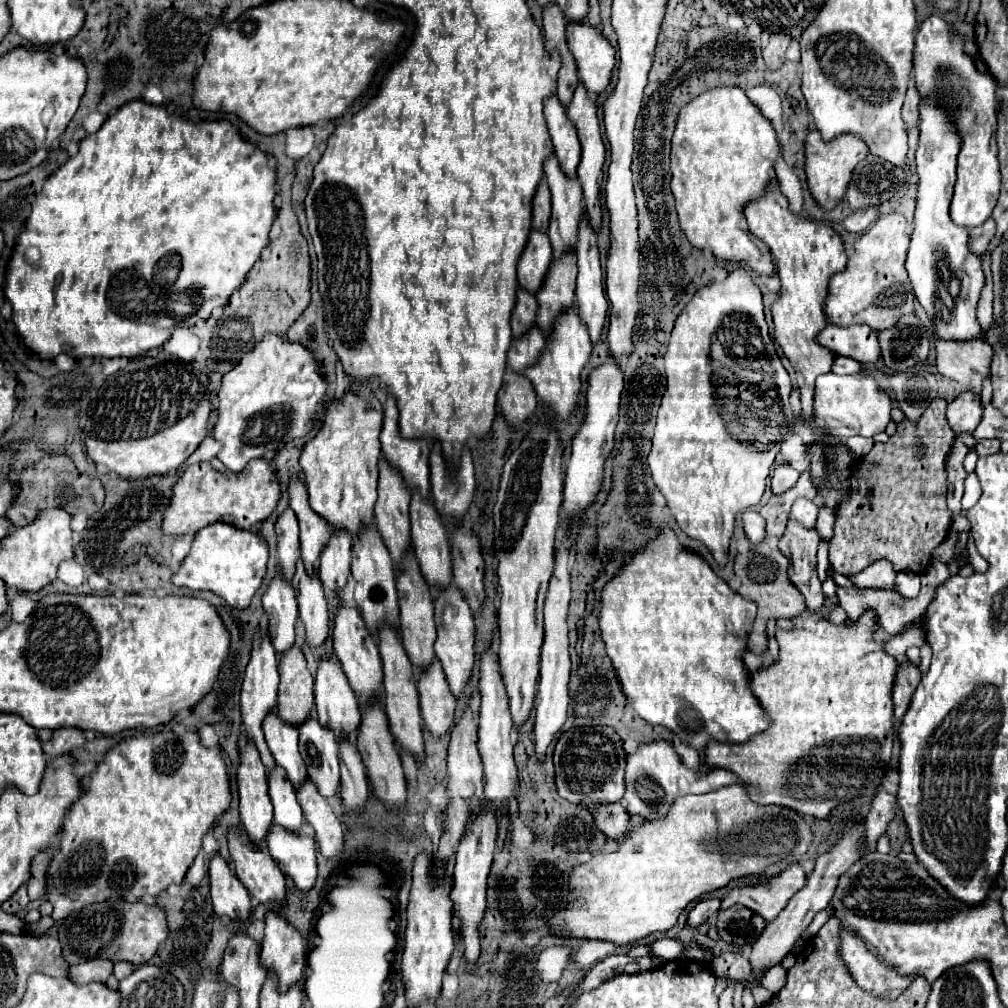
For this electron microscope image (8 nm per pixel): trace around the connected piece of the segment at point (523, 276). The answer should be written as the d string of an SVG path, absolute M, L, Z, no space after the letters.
M532 231L524 255L518 261L518 283L528 293L536 295L538 289L544 285L544 277L552 265L552 245L548 235Z

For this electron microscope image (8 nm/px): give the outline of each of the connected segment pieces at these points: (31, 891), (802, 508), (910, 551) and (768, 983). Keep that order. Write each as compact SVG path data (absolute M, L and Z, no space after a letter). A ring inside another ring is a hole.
M46 851L38 853L32 861L32 879L28 881L28 895L32 901L40 901L46 897L46 865L48 865Z
M798 499L798 501L792 505L790 517L796 519L796 521L800 521L806 529L814 529L814 523L816 523L818 511L820 511L820 507L818 507L814 501Z
M936 397L916 423L906 419L904 423L898 425L896 435L892 435L886 443L874 443L872 451L856 461L852 477L854 491L850 495L850 501L844 501L836 509L834 537L830 539L830 565L836 573L852 577L852 573L860 573L860 569L866 569L868 565L872 565L876 559L882 557L890 559L896 571L914 571L922 575L924 569L928 569L928 565L932 563L934 549L944 541L952 525L952 511L946 507L948 495L946 459L952 449L954 437L956 435L946 421L946 401ZM890 441L914 441L914 443L896 445Z
M774 965L774 967L764 975L762 987L766 987L770 993L778 993L778 991L784 987L784 981L786 981L786 969L784 969L782 965Z

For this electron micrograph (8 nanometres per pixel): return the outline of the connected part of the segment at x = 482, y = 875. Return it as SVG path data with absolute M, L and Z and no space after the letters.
M484 805L476 821L466 831L458 853L456 853L456 865L452 873L452 889L450 899L454 903L452 915L458 919L458 933L456 937L464 943L464 959L468 965L476 965L480 959L480 925L486 913L486 889L488 889L488 873L492 865L492 855L496 849L496 821L490 813L486 813Z

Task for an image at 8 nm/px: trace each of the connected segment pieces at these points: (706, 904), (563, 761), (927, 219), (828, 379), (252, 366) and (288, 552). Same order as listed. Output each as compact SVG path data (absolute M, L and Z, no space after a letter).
M704 899L700 901L688 915L688 925L690 927L700 927L702 923L706 923L706 919L710 915L714 915L720 907L720 899Z
M574 727L564 731L554 749L556 787L562 799L588 809L618 803L624 797L626 751L620 735L612 727Z
M922 101L920 103L920 143L916 151L916 167L918 167L918 205L916 205L916 215L914 215L914 233L912 241L908 247L908 257L906 257L906 269L914 285L916 299L920 305L926 309L928 319L934 325L934 331L938 337L944 337L948 341L970 341L980 335L982 327L976 319L976 305L980 299L980 293L986 285L986 275L982 271L982 257L970 251L968 245L968 229L952 223L950 219L950 199L952 199L952 189L956 183L956 155L960 151L960 137L956 137L956 129L950 125L948 115L934 103Z
M834 373L820 375L816 379L816 395L814 395L814 423L806 425L800 421L800 435L804 443L814 443L822 433L830 433L834 437L848 439L852 435L874 437L882 433L886 425L892 421L892 399L886 391L882 391L874 377L840 377Z
M266 333L264 339L250 353L246 353L232 371L222 377L218 419L212 429L214 437L224 445L218 453L218 459L226 465L226 469L240 471L248 461L256 457L268 457L282 445L308 435L316 429L316 413L324 403L326 389L328 383L322 375L322 363L316 359L316 353L312 353L312 349L296 341L286 341L286 337Z
M290 507L278 517L276 535L278 535L280 575L284 575L288 583L292 583L296 563L300 561L300 541L298 541L298 521Z

